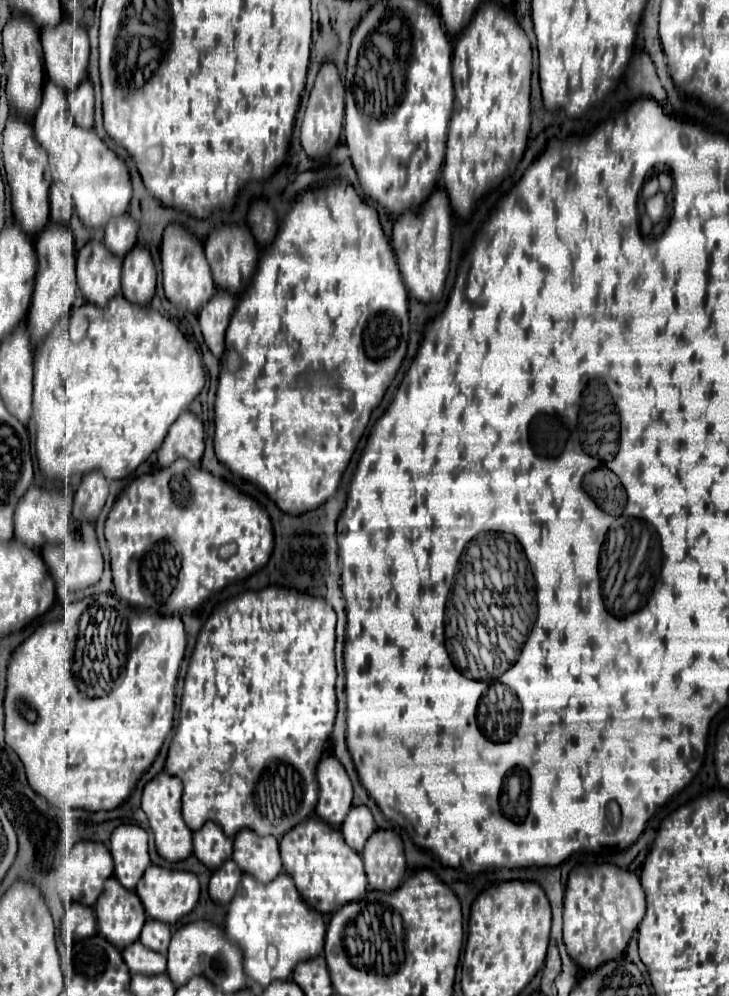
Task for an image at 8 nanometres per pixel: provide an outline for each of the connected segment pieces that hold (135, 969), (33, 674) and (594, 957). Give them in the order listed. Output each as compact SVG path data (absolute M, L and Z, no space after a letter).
M140 940L132 942L122 950L124 962L132 974L160 974L166 970L166 956L154 950L148 950Z
M118 604L112 608L126 620L128 652L124 672L106 696L88 698L80 694L72 678L74 646L62 620L40 626L10 656L8 686L4 698L6 710L6 742L20 756L28 784L56 808L114 810L132 792L136 780L154 762L164 738L174 724L176 680L186 650L186 632L180 616L154 616Z
M596 864L590 868L590 876L580 876L580 866L576 866L564 894L564 944L570 958L588 972L600 962L620 956L644 918L644 910L646 894L634 872L614 864Z

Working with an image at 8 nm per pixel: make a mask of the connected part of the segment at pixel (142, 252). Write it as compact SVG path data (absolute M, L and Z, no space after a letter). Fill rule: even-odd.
M134 246L124 256L122 266L122 294L128 302L150 304L156 290L156 268L148 248Z

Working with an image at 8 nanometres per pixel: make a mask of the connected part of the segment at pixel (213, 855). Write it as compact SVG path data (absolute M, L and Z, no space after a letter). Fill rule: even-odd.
M206 822L194 832L194 854L208 868L216 868L224 858L232 856L232 840L220 830L220 826Z

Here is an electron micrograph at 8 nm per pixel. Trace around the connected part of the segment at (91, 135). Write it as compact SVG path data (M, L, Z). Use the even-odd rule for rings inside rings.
M74 126L72 132L64 140L64 154L56 151L52 156L48 155L49 169L52 183L66 184L74 198L74 208L78 218L88 228L100 228L110 218L120 216L128 210L130 196L132 196L132 182L126 162L114 154L102 138L96 134L96 130L86 130L80 126Z

